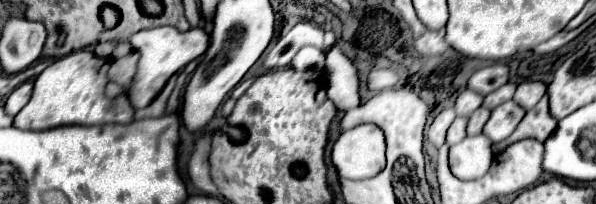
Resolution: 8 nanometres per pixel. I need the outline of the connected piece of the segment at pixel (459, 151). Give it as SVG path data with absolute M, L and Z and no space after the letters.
M486 135L466 137L450 147L450 171L458 179L478 179L492 163L492 141Z

